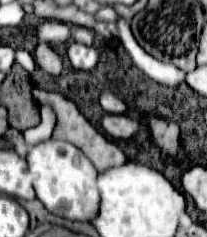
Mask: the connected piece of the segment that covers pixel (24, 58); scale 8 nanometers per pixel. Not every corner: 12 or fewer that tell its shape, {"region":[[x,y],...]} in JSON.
{"region":[[17,51],[17,63],[21,63],[29,75],[37,65],[29,51]]}

